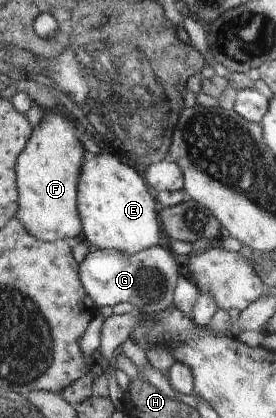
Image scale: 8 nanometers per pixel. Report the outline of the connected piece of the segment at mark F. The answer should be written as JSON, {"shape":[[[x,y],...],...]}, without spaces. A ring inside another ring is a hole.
{"shape":[[[46,110],[16,161],[18,218],[29,235],[53,243],[77,237],[83,231],[77,190],[87,151],[80,139],[81,127],[73,119]]]}

